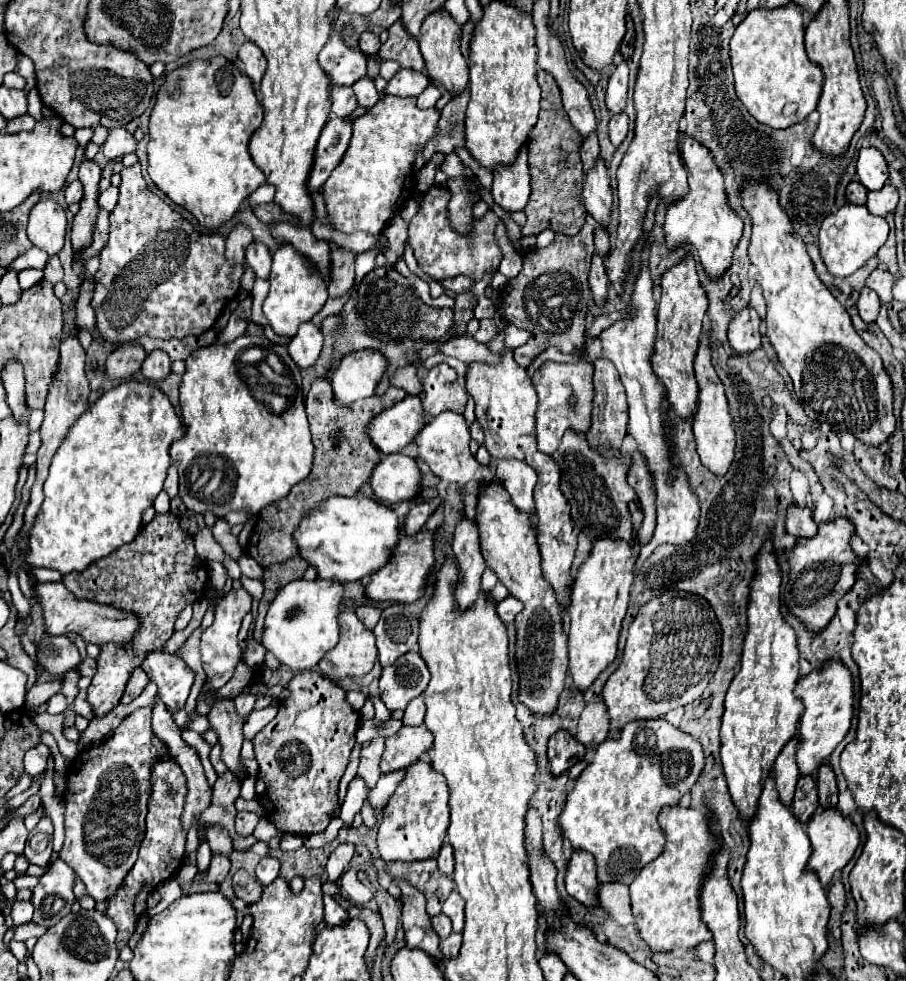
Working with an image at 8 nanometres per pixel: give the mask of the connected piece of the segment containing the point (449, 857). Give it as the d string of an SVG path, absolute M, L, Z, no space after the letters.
M445 841L439 849L439 855L437 855L437 865L443 869L443 873L453 873L453 849L451 845Z

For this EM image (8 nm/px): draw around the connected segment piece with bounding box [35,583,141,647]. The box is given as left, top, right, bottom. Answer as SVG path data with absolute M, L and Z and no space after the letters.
M37 583L35 587L35 599L43 605L43 617L45 617L45 629L49 635L67 635L69 631L79 633L87 643L95 645L131 645L135 635L141 629L141 619L135 613L117 609L113 605L103 605L97 601L81 601L75 599L73 593L65 589L63 583Z

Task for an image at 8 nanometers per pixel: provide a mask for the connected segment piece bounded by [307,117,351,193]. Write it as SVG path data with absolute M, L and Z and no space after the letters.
M331 117L325 123L321 137L317 141L313 169L309 171L309 179L307 179L307 187L311 193L321 189L321 185L329 179L331 171L339 165L339 161L343 159L343 153L349 145L349 137L351 137L349 119Z

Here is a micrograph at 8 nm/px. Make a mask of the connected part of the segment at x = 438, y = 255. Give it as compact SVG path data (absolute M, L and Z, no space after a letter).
M431 187L425 193L425 201L419 213L409 221L409 243L415 251L417 265L423 273L431 275L433 279L449 279L457 275L467 275L473 281L481 281L487 273L497 271L501 261L501 249L495 243L495 227L501 221L495 211L487 211L483 217L473 217L471 231L461 235L451 227L449 221L449 205L451 193L443 187Z

